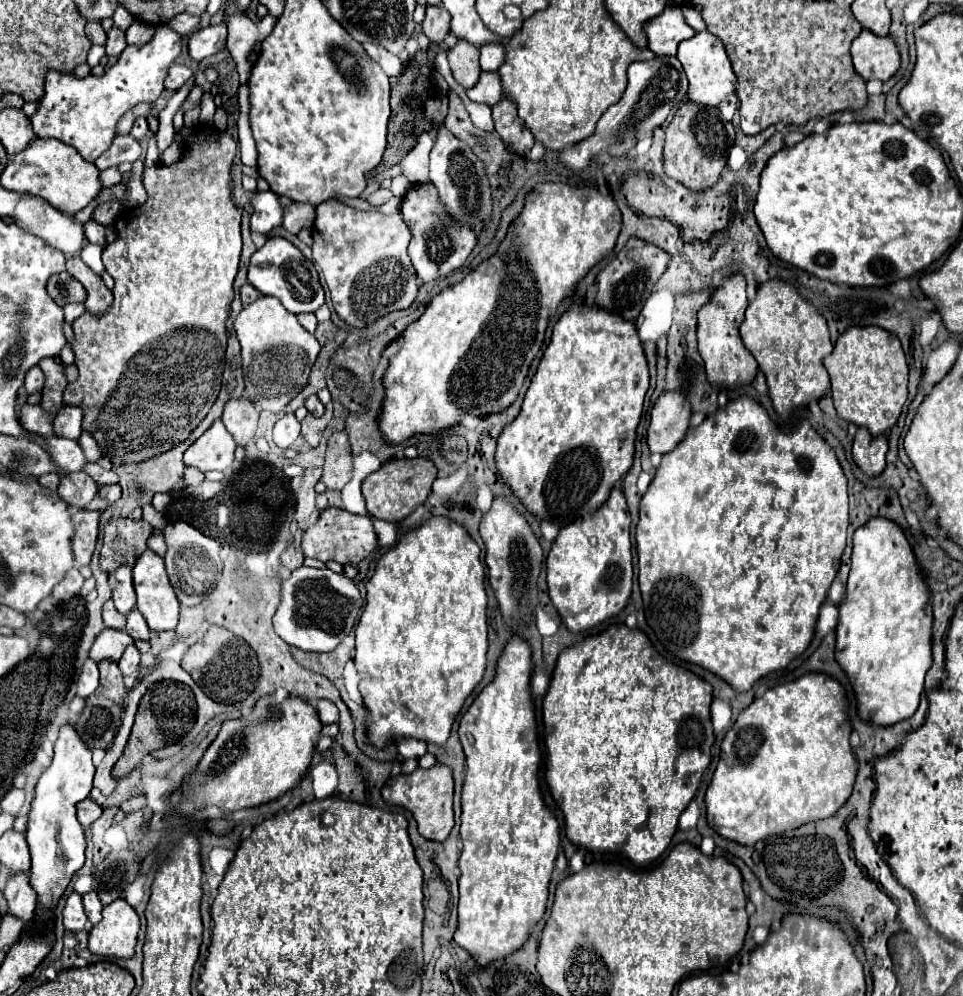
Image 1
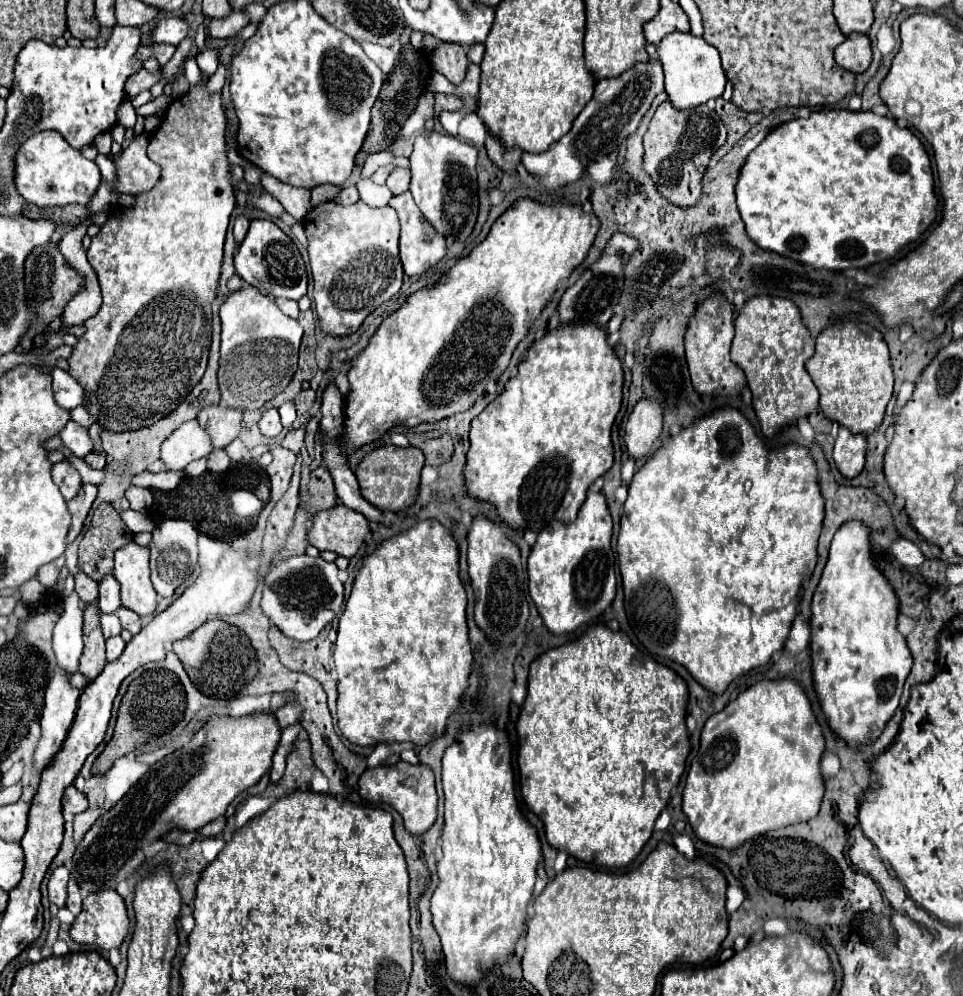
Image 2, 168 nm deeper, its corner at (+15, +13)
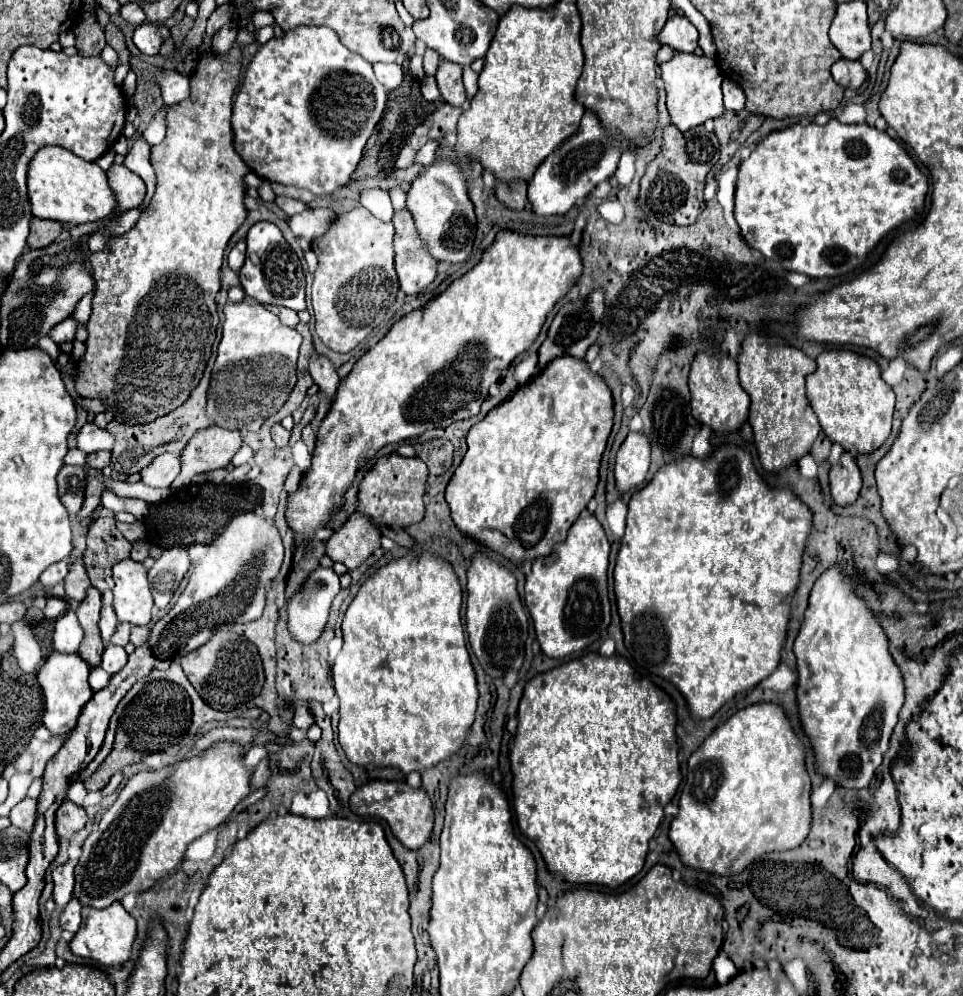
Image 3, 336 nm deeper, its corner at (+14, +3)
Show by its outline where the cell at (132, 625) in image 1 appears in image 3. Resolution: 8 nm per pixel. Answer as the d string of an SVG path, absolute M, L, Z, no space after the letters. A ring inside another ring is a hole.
M133 626L131 628L131 644L133 646L141 646L147 642L147 636L149 636L149 628L145 626Z

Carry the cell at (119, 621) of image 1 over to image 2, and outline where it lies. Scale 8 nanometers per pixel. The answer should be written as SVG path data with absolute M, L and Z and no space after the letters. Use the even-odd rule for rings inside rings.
M78 570L74 574L74 580L76 580L76 594L80 596L82 602L86 604L92 604L98 600L98 582L94 582L92 578L88 578L82 570Z

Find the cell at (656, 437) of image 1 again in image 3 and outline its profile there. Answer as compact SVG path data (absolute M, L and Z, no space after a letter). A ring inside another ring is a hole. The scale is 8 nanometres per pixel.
M629 432L615 460L615 482L621 494L639 486L645 480L649 460L651 460L649 436L645 432Z

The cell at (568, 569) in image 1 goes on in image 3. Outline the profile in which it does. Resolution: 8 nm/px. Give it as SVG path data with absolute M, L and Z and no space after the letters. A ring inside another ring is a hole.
M583 514L571 526L565 542L557 544L549 556L537 558L533 562L533 570L525 582L525 604L533 618L537 640L541 650L549 658L563 658L573 652L587 648L591 642L605 636L607 626L611 622L611 604L607 590L607 564L609 564L609 540L593 514Z

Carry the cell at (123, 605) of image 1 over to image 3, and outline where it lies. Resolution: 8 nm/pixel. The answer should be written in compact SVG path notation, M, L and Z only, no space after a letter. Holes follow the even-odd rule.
M103 602L101 620L99 620L99 630L101 630L103 642L109 642L109 636L115 632L115 628L117 628L117 616L113 612L113 604L111 602Z

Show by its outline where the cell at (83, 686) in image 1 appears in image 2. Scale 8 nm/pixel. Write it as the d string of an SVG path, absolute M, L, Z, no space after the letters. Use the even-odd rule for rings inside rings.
M72 592L64 600L64 612L54 626L54 654L58 664L74 674L78 670L78 660L82 652L82 610L80 598Z

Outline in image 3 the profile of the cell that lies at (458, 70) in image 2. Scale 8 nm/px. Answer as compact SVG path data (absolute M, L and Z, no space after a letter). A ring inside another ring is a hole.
M443 60L437 68L437 86L441 90L441 96L445 102L451 106L461 106L465 98L465 88L463 88L463 68L459 64L449 64Z

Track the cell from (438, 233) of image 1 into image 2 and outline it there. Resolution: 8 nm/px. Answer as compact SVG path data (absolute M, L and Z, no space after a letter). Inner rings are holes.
M410 192L394 196L390 206L398 212L402 224L400 260L404 274L420 276L446 256L446 240L424 220Z

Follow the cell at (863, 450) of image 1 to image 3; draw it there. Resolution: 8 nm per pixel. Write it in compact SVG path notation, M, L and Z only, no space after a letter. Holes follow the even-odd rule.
M843 452L839 462L831 466L829 482L831 482L831 496L835 504L847 506L857 500L861 490L861 472L851 452Z

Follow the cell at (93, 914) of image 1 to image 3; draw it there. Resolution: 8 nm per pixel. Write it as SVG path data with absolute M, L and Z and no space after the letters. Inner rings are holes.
M73 896L71 902L67 904L67 908L61 912L61 918L59 918L59 924L63 930L69 930L69 932L77 932L79 926L81 926L81 908L83 904Z

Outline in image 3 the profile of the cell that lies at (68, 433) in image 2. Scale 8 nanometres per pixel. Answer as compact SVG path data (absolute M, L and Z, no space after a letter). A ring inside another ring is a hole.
M85 424L77 434L77 448L85 454L111 450L111 446L113 446L113 434L109 434L103 428L97 428L95 424Z

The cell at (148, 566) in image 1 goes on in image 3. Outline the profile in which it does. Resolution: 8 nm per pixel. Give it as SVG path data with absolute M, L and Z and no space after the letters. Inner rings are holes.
M131 558L113 566L113 608L119 622L147 626L151 622L153 596L147 582L147 568Z

